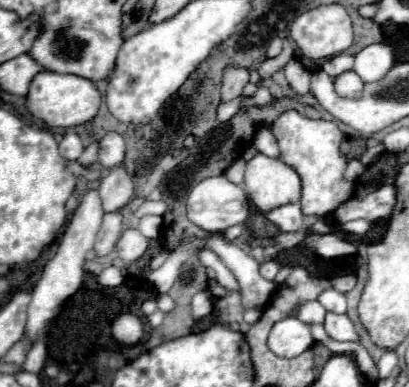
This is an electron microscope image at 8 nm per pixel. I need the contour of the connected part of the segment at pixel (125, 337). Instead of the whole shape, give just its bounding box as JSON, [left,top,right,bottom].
[112,313,144,345]

